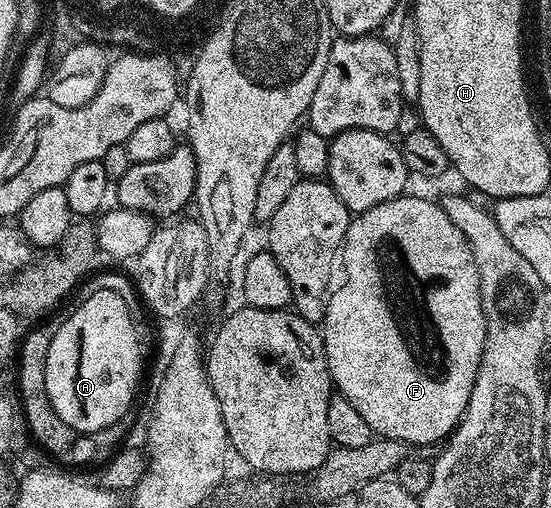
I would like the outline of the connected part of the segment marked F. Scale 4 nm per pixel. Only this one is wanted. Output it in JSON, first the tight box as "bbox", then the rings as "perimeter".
{"bbox":[322,195,486,447],"perimeter":[[[401,195],[386,203],[378,203],[378,207],[370,207],[370,211],[355,214],[349,220],[344,243],[338,253],[340,264],[342,263],[346,271],[346,281],[329,294],[322,322],[322,336],[335,392],[341,393],[346,399],[350,399],[350,403],[354,403],[362,419],[370,423],[372,432],[377,438],[404,441],[411,447],[435,446],[436,441],[443,442],[451,434],[470,403],[470,391],[474,391],[474,379],[478,375],[484,350],[486,319],[482,307],[478,267],[474,263],[472,249],[466,243],[462,231],[454,227],[450,215],[446,215],[446,211],[442,211],[442,207],[435,200],[427,201],[424,197],[408,196]]]}

